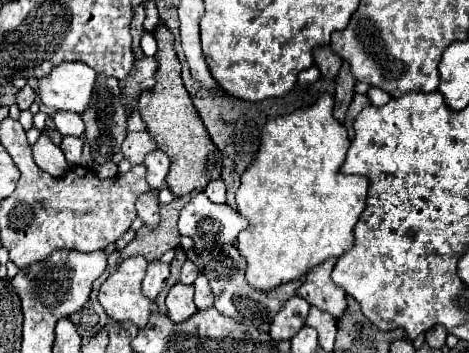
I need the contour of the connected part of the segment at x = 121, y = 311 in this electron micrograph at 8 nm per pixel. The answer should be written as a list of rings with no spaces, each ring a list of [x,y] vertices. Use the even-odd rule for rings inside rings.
[[[130,256],[100,286],[98,302],[114,322],[130,320],[138,328],[146,326],[154,310],[154,304],[142,294],[146,266],[148,262],[142,256]]]

